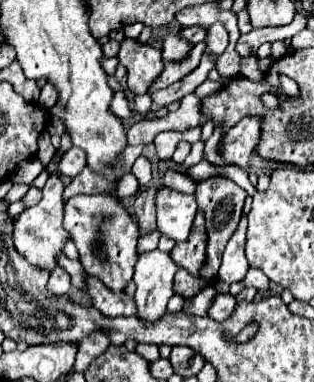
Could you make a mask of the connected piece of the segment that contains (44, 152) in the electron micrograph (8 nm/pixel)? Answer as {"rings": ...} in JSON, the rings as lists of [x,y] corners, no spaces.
{"rings":[[[44,130],[44,132],[40,134],[40,140],[38,140],[38,154],[36,154],[36,156],[38,156],[38,160],[42,162],[42,166],[48,166],[54,154],[56,154],[56,148],[54,148],[52,142],[50,142],[48,130]]]}

